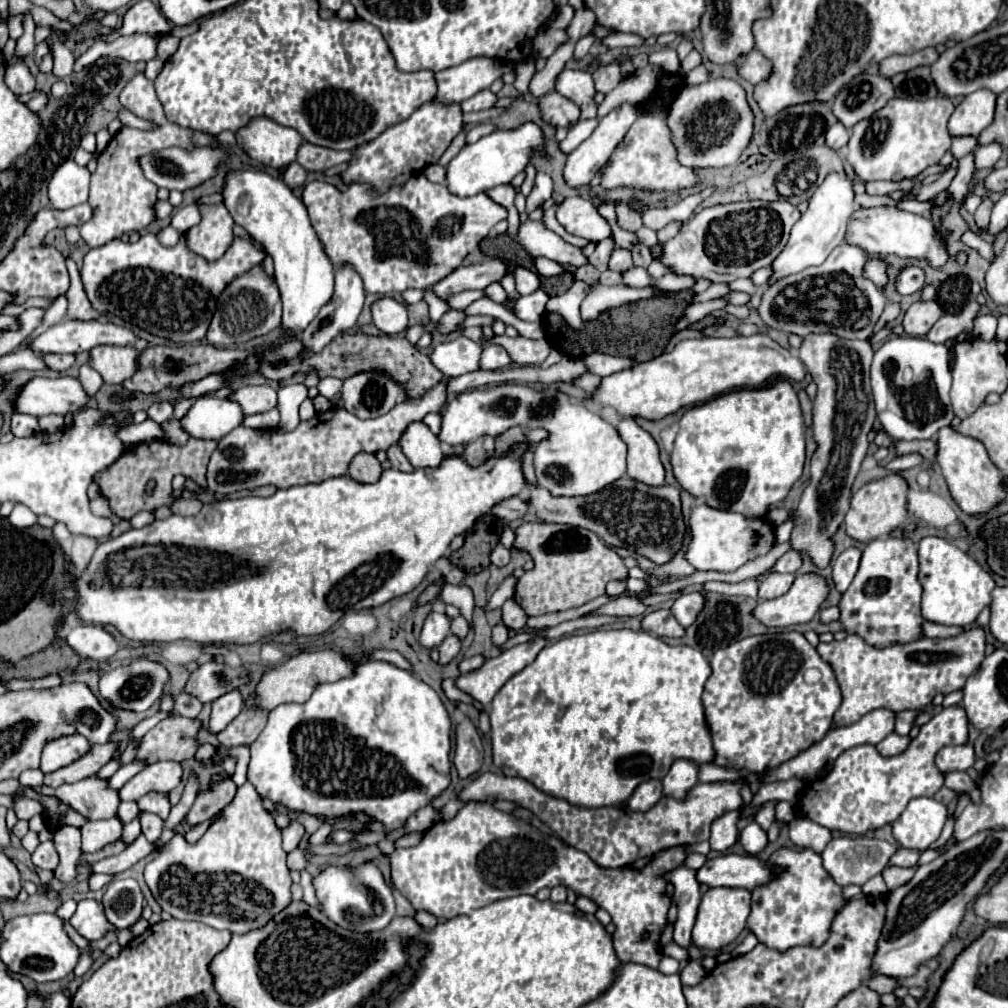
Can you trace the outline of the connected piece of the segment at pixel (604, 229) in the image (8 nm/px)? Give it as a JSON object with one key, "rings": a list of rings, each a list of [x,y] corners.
{"rings":[[[567,197],[557,211],[557,221],[571,235],[583,237],[593,243],[611,237],[609,221],[599,215],[599,211],[589,199],[583,197]]]}

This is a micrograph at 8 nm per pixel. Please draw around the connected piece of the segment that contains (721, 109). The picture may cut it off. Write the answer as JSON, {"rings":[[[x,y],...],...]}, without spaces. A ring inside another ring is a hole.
{"rings":[[[709,79],[701,85],[683,85],[669,105],[667,127],[673,145],[677,147],[677,161],[683,167],[723,169],[737,163],[739,155],[753,135],[753,113],[747,105],[745,91],[733,79]]]}

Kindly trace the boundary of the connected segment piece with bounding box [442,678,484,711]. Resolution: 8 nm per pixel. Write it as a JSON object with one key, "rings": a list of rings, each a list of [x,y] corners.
{"rings":[[[445,679],[442,682],[442,689],[446,697],[451,701],[459,701],[475,706],[479,711],[484,709],[483,705],[475,701],[470,695],[463,693],[460,689],[455,686],[454,679]]]}

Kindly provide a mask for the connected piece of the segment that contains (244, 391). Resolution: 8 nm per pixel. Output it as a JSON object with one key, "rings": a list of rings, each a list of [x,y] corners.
{"rings":[[[245,385],[237,389],[231,399],[241,403],[241,409],[245,415],[265,413],[273,407],[277,407],[277,391],[269,385]]]}

